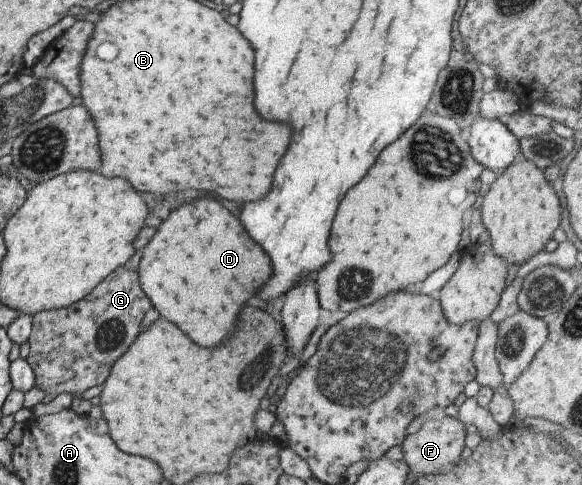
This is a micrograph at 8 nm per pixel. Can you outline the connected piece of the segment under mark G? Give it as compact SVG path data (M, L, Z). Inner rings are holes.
M119 266L77 303L31 316L29 354L24 360L33 370L33 387L45 395L67 392L75 396L105 383L113 362L125 354L141 332L141 320L151 306L137 278L137 272Z

